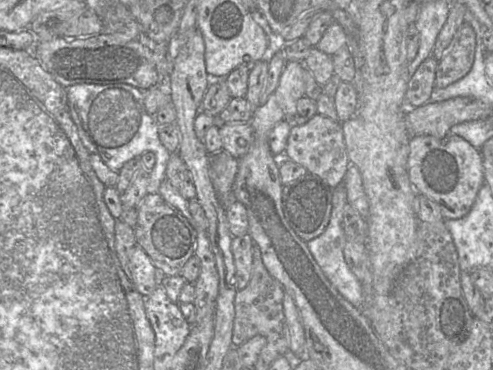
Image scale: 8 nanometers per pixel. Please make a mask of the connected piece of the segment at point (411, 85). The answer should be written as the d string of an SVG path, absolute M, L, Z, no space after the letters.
M429 57L411 75L405 93L408 109L418 108L429 102L434 91L438 63L438 60Z

